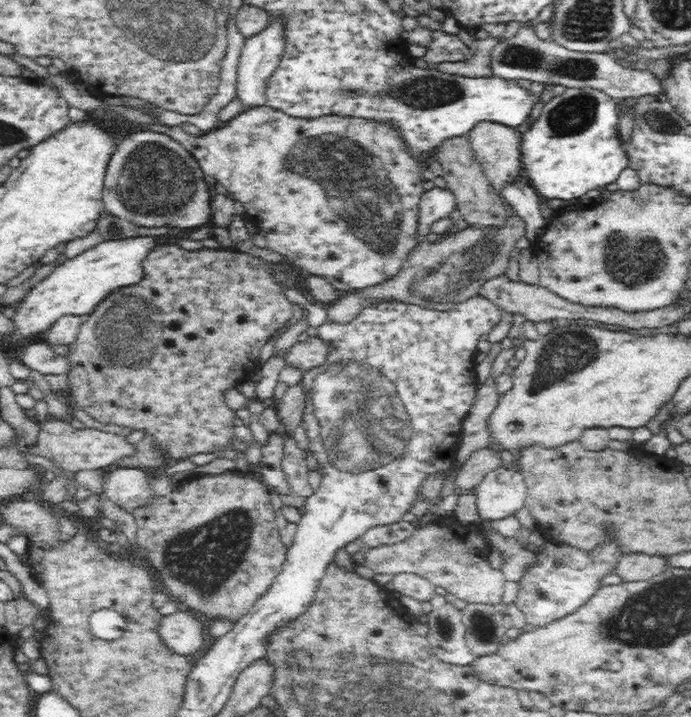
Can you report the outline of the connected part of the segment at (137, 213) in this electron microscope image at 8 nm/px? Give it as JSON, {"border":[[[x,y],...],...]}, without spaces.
{"border":[[[132,132],[128,138],[119,140],[110,155],[103,184],[103,203],[109,214],[128,220],[137,227],[166,226],[191,231],[210,220],[212,193],[199,162],[178,141],[159,132]]]}

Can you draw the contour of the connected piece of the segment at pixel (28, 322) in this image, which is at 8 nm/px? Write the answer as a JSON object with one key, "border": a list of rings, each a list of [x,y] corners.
{"border":[[[170,234],[163,236],[144,236],[138,238],[124,238],[124,240],[102,241],[94,247],[82,252],[81,254],[67,259],[60,265],[53,268],[52,274],[32,286],[24,299],[15,305],[16,312],[12,316],[14,330],[8,335],[1,336],[2,345],[9,349],[24,342],[30,342],[38,338],[40,334],[50,331],[50,328],[65,314],[89,315],[98,307],[98,302],[106,298],[110,293],[123,286],[136,284],[143,277],[142,261],[144,257],[159,244],[164,238],[170,238]]]}

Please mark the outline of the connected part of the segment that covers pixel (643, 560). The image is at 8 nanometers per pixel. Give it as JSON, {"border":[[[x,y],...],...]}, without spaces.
{"border":[[[622,555],[613,566],[612,572],[620,576],[624,582],[641,582],[658,577],[668,568],[664,557],[648,557],[646,555]]]}

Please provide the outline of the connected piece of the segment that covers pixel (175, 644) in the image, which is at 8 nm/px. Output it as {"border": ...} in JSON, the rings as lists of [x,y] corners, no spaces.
{"border":[[[188,608],[163,616],[158,633],[173,652],[184,657],[206,648],[204,626],[200,618]]]}

